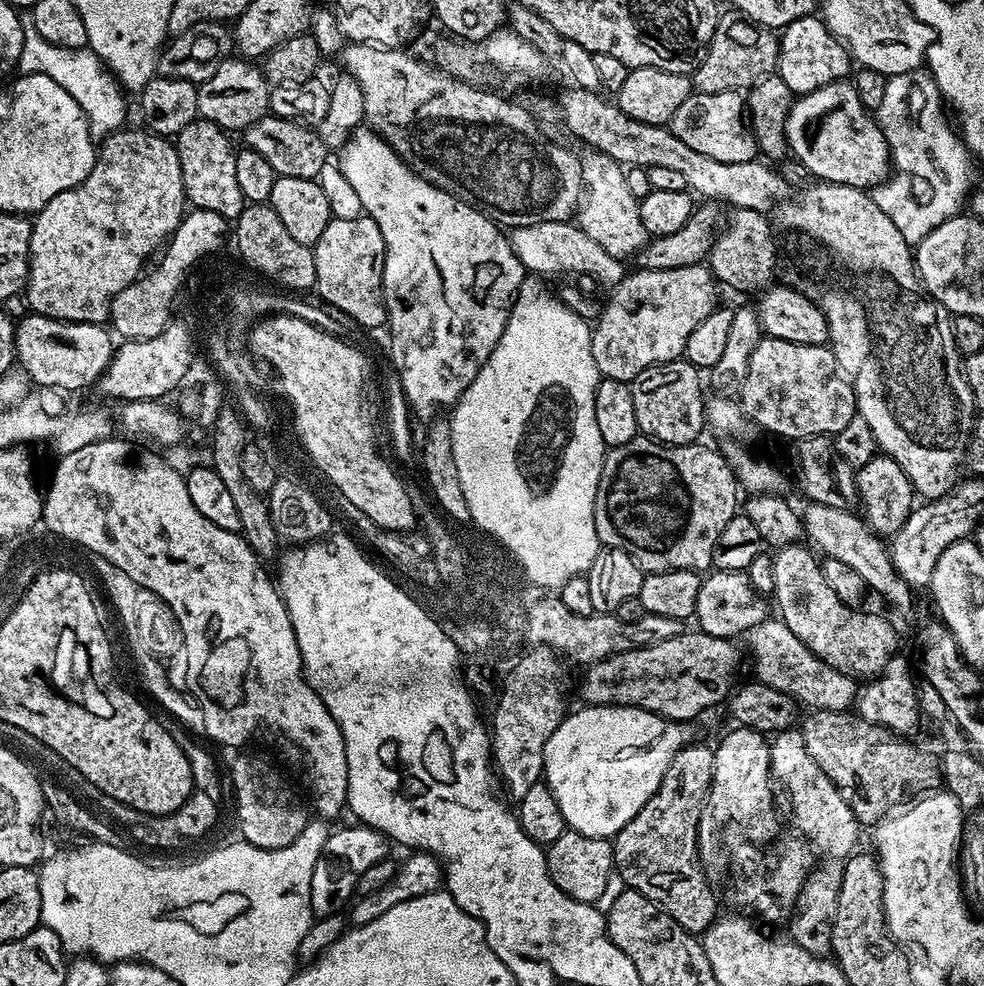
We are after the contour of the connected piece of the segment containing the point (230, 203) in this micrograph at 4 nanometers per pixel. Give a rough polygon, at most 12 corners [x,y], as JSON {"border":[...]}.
{"border":[[195,119],[174,137],[187,203],[234,222],[246,203],[229,133]]}

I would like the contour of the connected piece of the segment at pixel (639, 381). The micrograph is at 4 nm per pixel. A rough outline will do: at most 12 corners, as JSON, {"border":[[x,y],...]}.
{"border":[[686,358],[630,381],[643,435],[694,444],[706,428],[701,369]]}

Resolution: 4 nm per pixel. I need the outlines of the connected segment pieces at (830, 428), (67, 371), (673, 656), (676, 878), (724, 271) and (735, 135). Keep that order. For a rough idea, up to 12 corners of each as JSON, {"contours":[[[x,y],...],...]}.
{"contours":[[[761,338],[738,403],[789,442],[858,415],[831,347]],[[27,314],[15,363],[33,385],[76,392],[112,361],[104,324]],[[684,630],[591,665],[588,706],[695,721],[733,691],[726,641]],[[693,742],[612,840],[617,877],[686,931],[717,919],[698,826],[714,751]],[[738,208],[706,266],[723,287],[773,287],[778,244],[764,212]],[[693,91],[673,134],[727,164],[757,159],[739,91]]]}

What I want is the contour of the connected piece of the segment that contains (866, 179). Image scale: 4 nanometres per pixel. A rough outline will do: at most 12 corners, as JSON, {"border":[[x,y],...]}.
{"border":[[847,79],[797,95],[791,155],[871,190],[892,157]]}

